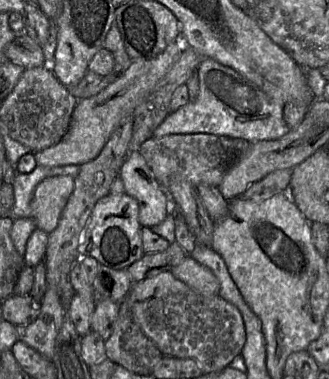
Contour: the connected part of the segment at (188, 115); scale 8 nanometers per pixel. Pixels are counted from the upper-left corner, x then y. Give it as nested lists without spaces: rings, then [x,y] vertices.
[[[202,59],[197,75],[199,90],[196,99],[169,112],[152,137],[205,133],[256,142],[279,139],[289,132],[283,118],[284,102],[267,95],[234,69],[213,59]]]

